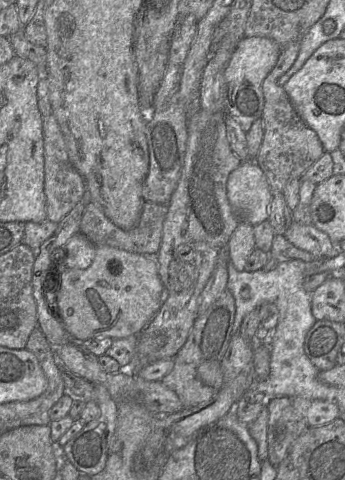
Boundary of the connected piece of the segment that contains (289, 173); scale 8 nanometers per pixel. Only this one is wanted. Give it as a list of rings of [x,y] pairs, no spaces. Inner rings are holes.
[[[296,41],[281,48],[274,67],[262,82],[264,96],[263,139],[255,162],[265,174],[272,195],[282,193],[289,180],[301,179],[307,169],[325,152],[316,132],[302,120],[287,93],[278,84],[279,78],[295,61],[299,45],[300,42]]]

